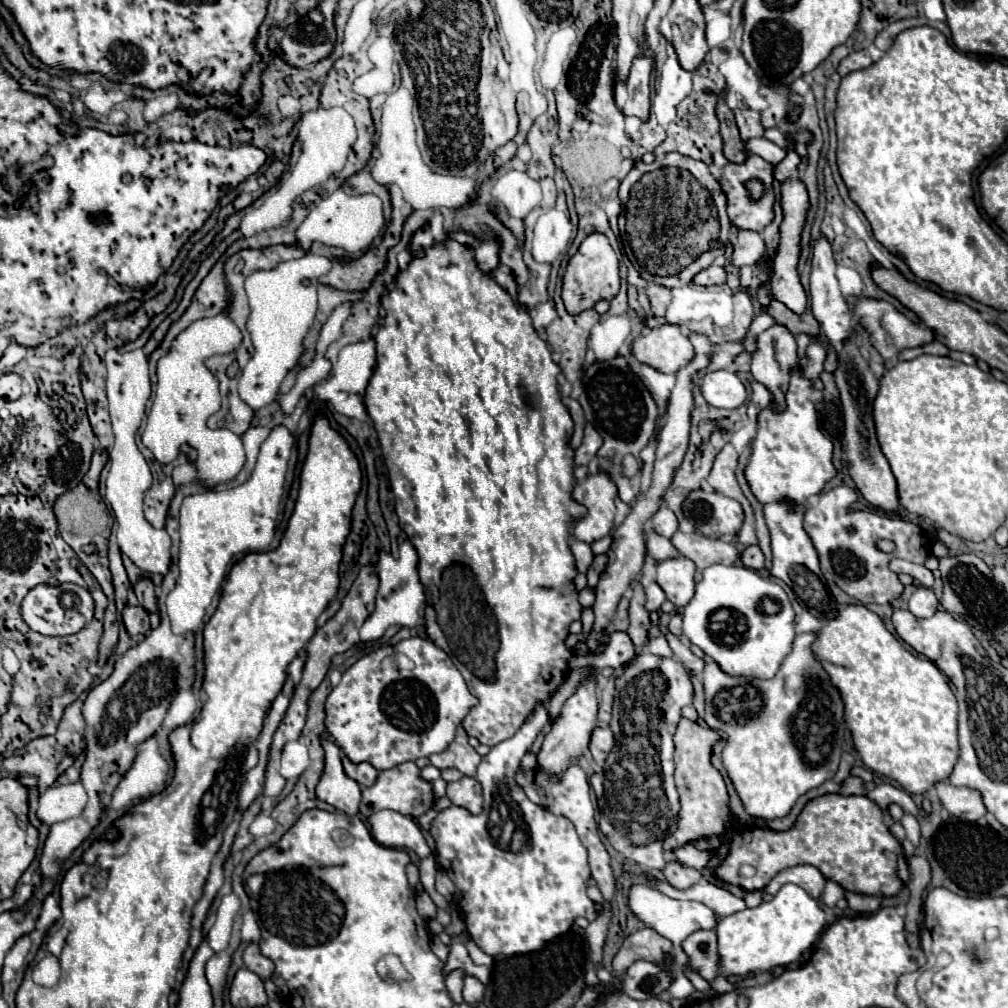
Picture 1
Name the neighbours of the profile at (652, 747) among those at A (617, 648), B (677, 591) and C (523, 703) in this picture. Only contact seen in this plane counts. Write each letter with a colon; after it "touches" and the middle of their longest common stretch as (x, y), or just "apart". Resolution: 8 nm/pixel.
A: touches (629, 662)
B: apart
C: apart

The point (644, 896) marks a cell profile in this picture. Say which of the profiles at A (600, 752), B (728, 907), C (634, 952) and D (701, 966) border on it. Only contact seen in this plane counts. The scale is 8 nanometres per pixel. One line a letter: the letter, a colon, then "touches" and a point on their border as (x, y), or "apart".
A: apart
B: touches (683, 899)
C: touches (662, 936)
D: touches (687, 955)

